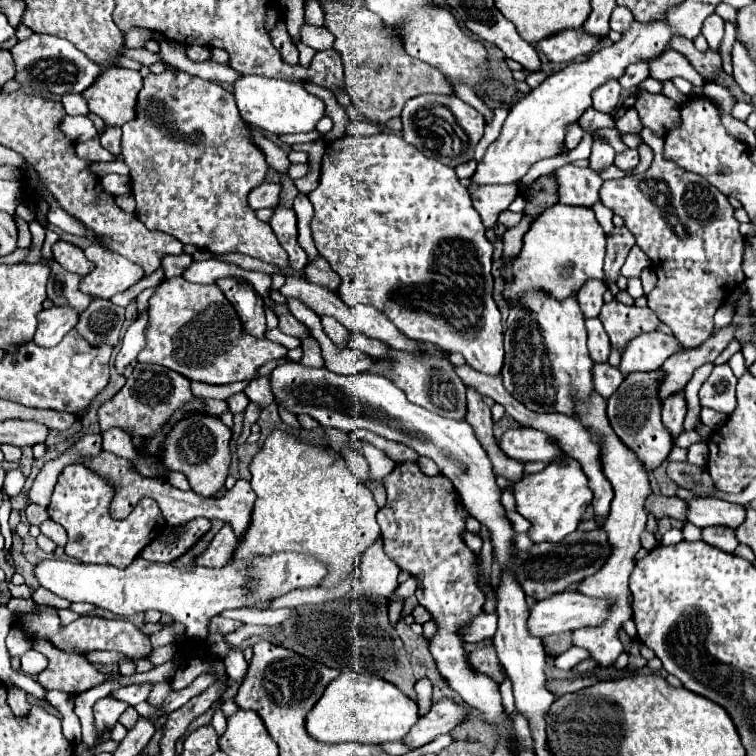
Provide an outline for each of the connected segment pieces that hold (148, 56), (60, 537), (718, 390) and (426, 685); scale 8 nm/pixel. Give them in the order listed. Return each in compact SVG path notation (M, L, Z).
M124 48L122 54L124 54L126 58L138 60L138 62L142 62L142 64L146 64L146 66L150 66L150 64L154 64L154 62L164 62L164 60L160 60L156 54L148 52L148 50L130 50L130 48Z
M48 519L40 524L40 532L48 538L52 538L58 546L66 544L66 530L60 524Z
M728 364L716 366L708 380L700 388L700 404L722 414L730 414L736 408L736 376Z
M422 678L414 686L416 698L418 698L418 708L428 710L432 706L432 682L428 678Z

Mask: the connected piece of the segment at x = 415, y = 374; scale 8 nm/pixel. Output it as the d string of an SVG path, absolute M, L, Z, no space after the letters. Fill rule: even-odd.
M390 350L392 358L380 360L376 366L372 366L372 372L378 372L386 378L390 378L396 386L400 386L400 390L404 390L404 394L408 396L410 402L440 414L444 418L452 418L452 420L464 420L466 418L466 388L462 384L462 380L456 376L456 372L452 370L452 364L448 362L446 354L444 358L418 358L414 354L408 352L398 352L398 350Z

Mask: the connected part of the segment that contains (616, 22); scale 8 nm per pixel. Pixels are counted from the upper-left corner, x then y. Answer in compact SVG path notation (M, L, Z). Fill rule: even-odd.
M616 6L614 8L614 12L610 16L610 28L612 30L622 34L622 32L626 32L630 28L632 22L634 22L634 16L632 16L632 12L628 8L624 8L624 6Z

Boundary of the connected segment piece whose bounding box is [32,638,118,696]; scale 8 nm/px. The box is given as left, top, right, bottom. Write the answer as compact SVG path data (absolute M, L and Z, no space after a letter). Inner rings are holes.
M32 638L32 648L48 658L48 666L38 674L38 682L44 690L62 690L76 696L78 692L118 678L118 674L100 672L82 654L58 650L44 638Z

